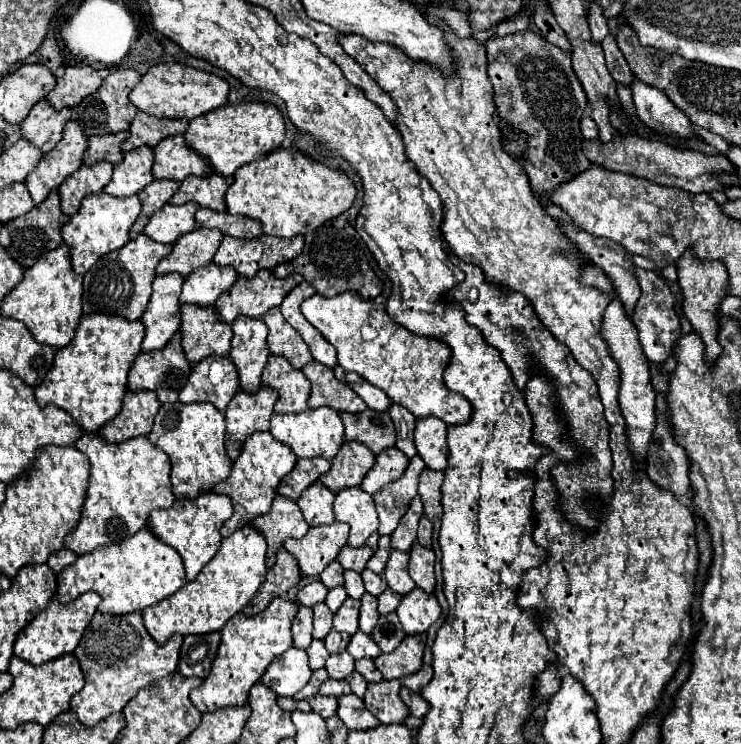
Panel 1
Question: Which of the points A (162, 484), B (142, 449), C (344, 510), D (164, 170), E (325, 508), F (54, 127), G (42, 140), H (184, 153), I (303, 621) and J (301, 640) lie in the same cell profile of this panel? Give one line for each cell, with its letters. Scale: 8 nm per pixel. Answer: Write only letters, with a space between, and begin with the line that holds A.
A B
C
D H
E
F G
I J

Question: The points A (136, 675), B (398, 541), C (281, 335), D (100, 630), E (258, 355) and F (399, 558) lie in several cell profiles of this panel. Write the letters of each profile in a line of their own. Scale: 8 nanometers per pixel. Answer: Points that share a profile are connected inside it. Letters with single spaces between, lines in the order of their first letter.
A D
B
C
E
F

